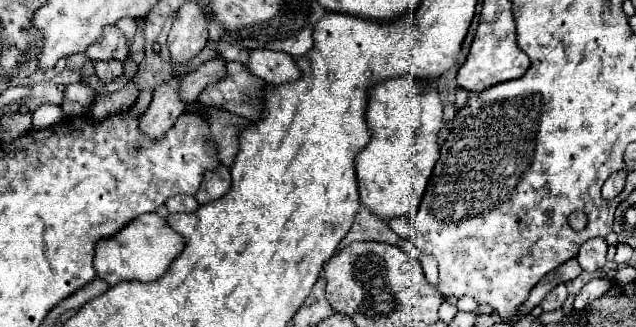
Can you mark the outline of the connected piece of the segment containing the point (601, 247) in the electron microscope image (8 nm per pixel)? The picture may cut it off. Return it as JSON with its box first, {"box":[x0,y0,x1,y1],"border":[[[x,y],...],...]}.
{"box":[578,239,606,271],"border":[[[590,239],[578,251],[578,263],[584,271],[598,271],[606,263],[606,241],[604,239]]]}

